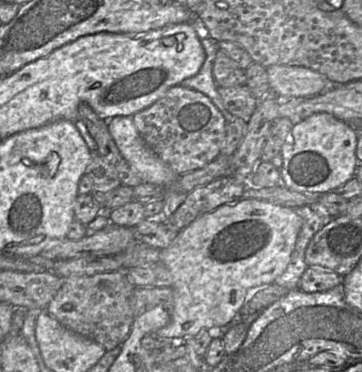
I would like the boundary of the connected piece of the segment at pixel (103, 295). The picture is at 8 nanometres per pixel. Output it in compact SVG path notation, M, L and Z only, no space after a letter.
M124 271L96 273L92 276L70 276L63 283L46 311L69 330L94 340L106 351L121 345L134 321L130 296L134 286Z

